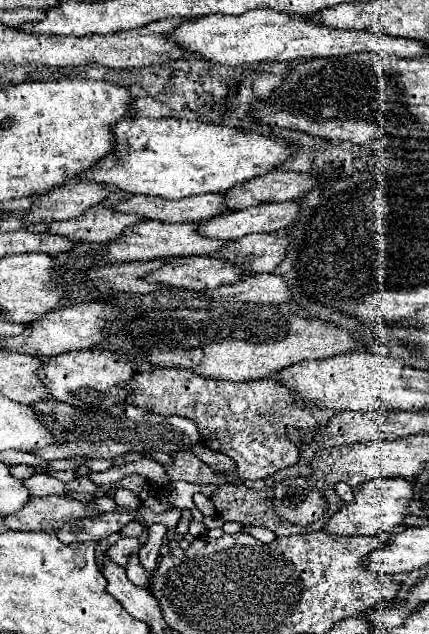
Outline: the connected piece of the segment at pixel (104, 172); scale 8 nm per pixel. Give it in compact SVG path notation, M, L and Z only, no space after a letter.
M124 117L114 123L112 133L114 149L94 167L82 171L78 179L112 185L130 195L184 199L200 193L224 193L228 187L268 173L288 159L288 147L276 139L214 123Z

